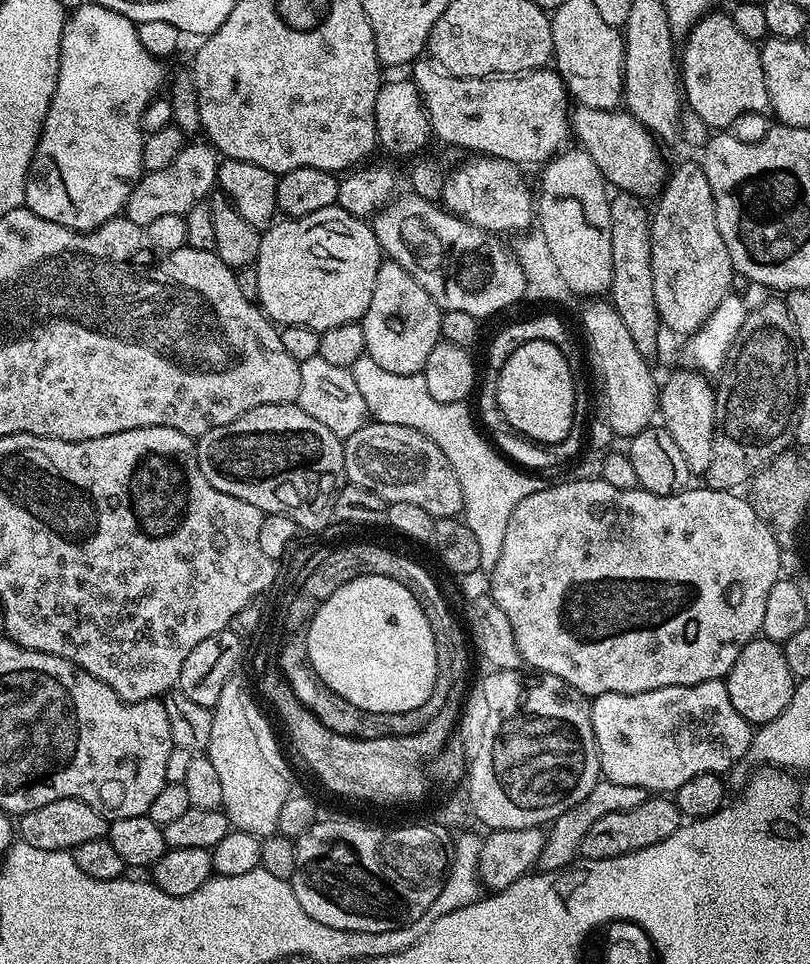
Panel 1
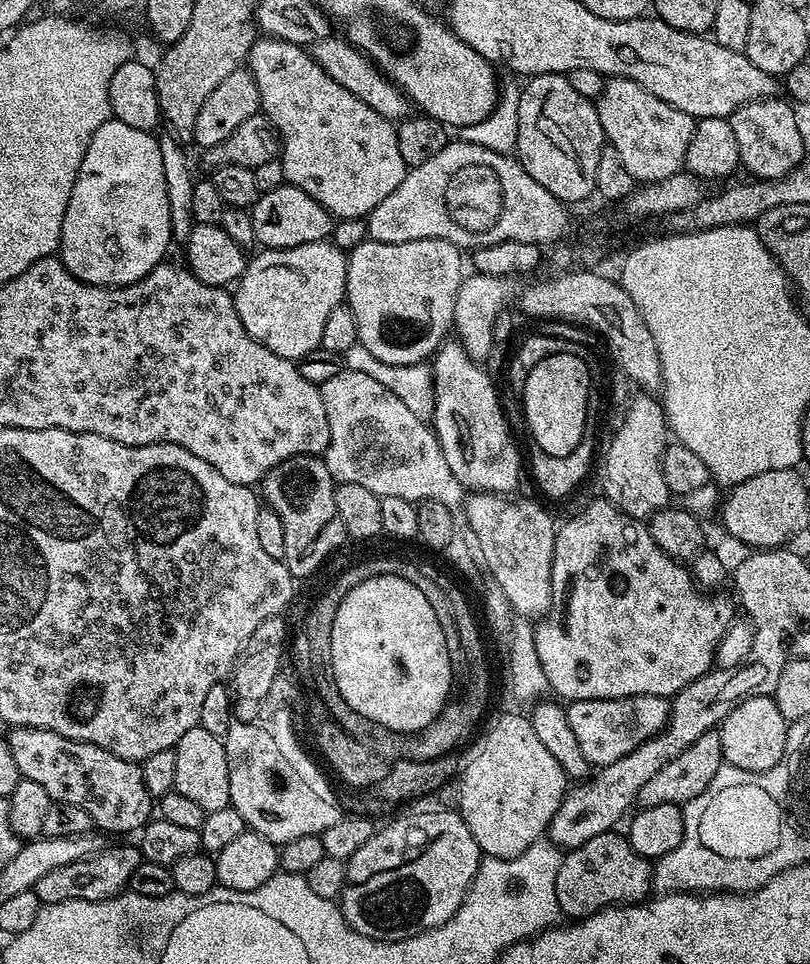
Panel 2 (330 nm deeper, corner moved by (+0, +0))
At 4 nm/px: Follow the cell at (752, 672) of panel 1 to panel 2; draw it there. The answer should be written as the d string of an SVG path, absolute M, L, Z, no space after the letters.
M772 696L741 700L718 726L724 763L738 766L738 770L770 771L784 757L788 726L789 721L784 720Z

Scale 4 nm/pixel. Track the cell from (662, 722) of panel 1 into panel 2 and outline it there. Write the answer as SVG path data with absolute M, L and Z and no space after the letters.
M627 696L621 700L574 700L567 705L566 711L569 728L574 730L578 747L588 759L589 765L603 766L610 762L618 762L618 758L629 756L642 742L657 736L668 723L670 704L662 696Z

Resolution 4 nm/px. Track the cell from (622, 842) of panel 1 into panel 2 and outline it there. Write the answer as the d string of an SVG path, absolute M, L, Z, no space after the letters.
M613 830L590 838L582 846L563 853L558 866L556 893L561 913L568 918L592 916L602 908L643 901L653 891L653 865L630 846L627 835Z

